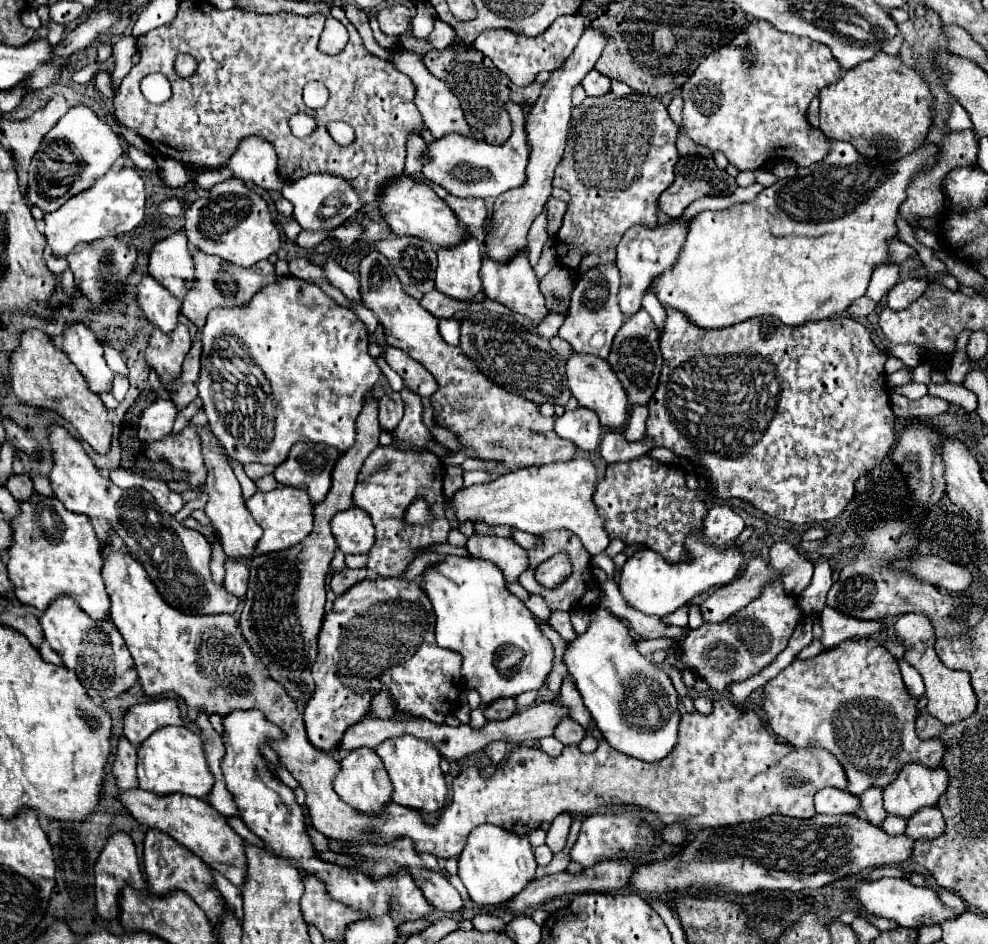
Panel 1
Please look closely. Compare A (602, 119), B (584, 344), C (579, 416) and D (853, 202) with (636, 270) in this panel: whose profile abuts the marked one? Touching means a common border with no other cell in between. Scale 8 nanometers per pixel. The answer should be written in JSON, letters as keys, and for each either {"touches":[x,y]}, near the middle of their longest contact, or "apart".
{"A":{"touches":[626,231]},"B":{"touches":[618,289]},"C":"apart","D":{"touches":[676,259]}}

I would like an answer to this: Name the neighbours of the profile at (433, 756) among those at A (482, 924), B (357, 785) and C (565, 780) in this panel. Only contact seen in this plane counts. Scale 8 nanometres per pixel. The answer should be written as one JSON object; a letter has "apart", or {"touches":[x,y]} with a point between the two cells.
{"A":"apart","B":{"touches":[386,772]},"C":{"touches":[419,813]}}

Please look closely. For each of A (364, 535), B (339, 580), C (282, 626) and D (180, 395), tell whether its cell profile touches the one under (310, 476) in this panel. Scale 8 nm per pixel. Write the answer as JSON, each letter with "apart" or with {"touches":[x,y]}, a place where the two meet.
{"A":"apart","B":"apart","C":{"touches":[331,479]},"D":"apart"}

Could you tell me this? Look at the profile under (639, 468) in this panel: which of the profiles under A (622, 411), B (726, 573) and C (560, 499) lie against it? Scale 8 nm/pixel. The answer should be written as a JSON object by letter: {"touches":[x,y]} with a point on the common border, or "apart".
{"A":"apart","B":{"touches":[664,556]},"C":{"touches":[598,509]}}

